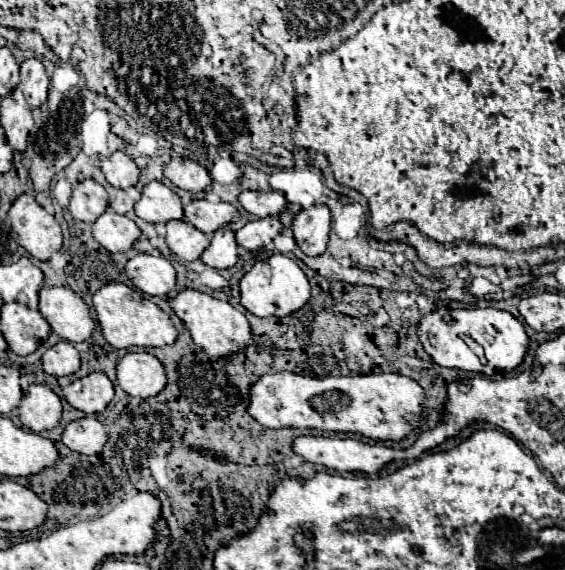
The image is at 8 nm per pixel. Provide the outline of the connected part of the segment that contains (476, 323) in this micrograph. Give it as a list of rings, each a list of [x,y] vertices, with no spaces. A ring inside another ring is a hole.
[[[436,309],[422,317],[418,323],[418,335],[424,345],[424,351],[442,367],[452,367],[460,369],[460,335],[472,337],[478,345],[482,345],[484,355],[486,355],[486,365],[482,365],[484,375],[492,373],[510,373],[514,371],[522,361],[528,351],[528,335],[524,325],[508,311],[500,309]]]

